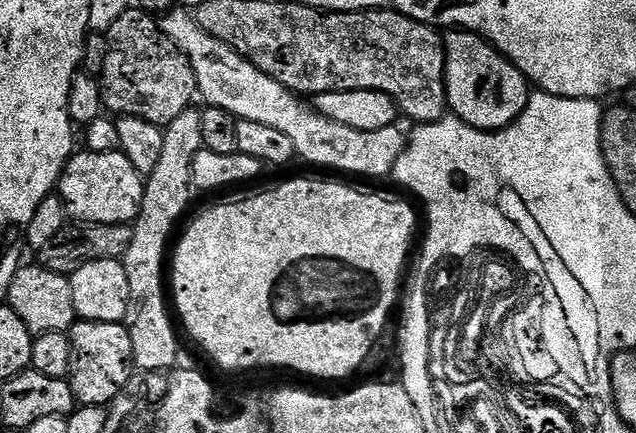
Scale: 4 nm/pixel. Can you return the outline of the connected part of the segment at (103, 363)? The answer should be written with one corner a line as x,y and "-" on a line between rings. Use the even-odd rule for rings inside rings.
76,321
69,331
73,360
69,381
79,406
110,407
133,373
133,344
123,322

